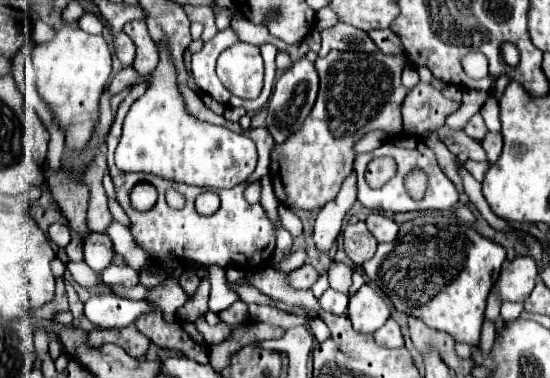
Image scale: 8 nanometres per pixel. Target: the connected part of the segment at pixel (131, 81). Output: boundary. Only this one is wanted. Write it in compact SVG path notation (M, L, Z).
M123 69L123 71L119 71L119 73L115 75L109 85L109 89L111 89L110 96L113 96L116 90L120 90L120 86L133 87L133 85L137 85L137 83L141 83L141 81L143 81L143 79L135 73L135 69Z

